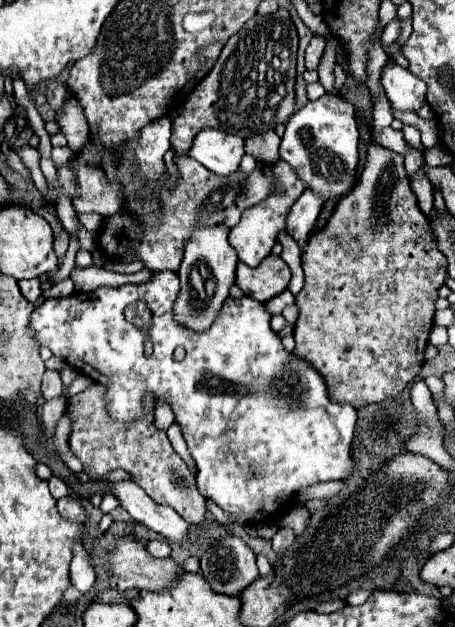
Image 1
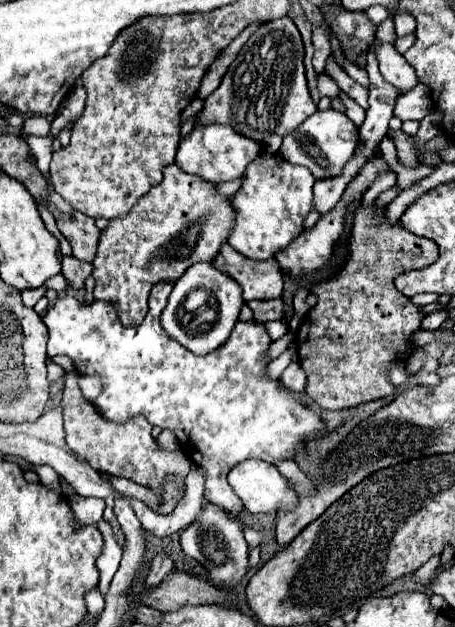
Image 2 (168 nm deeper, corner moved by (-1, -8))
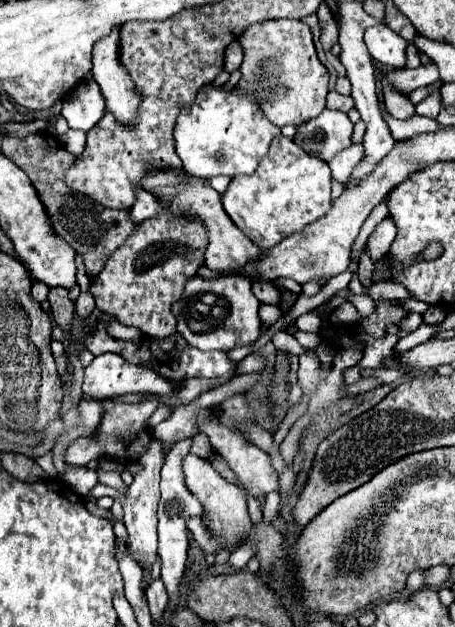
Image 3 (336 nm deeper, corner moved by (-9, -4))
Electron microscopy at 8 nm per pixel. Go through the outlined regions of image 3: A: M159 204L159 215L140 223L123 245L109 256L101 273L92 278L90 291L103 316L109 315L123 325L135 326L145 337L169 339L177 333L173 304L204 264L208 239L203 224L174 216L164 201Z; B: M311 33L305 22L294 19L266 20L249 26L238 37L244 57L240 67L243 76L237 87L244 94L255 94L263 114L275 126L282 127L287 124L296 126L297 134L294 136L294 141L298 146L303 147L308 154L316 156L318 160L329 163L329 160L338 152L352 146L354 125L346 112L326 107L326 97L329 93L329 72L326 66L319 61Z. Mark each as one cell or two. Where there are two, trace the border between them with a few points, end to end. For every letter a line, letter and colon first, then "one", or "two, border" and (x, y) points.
A: one
B: two, border (326, 107), (312, 119), (296, 126)

